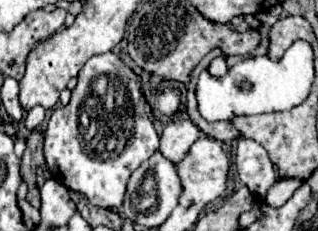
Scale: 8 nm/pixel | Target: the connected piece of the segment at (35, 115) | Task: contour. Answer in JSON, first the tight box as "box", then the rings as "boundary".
{"box":[24,106,46,130],"boundary":[[[34,106],[34,108],[32,108],[28,114],[26,114],[26,120],[24,120],[26,128],[28,128],[28,130],[38,128],[38,126],[44,122],[44,116],[46,116],[44,108],[42,108],[42,106]]]}

